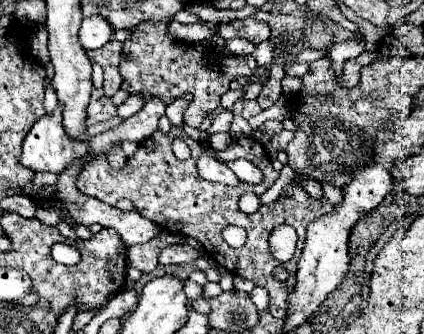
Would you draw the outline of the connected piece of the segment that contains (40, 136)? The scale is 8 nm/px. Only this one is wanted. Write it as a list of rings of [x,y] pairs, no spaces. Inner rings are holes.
[[[62,106],[54,112],[44,114],[32,124],[30,132],[22,142],[20,162],[32,168],[34,172],[56,172],[60,174],[74,158],[80,158],[88,152],[88,142],[76,142],[66,138],[62,124]]]

